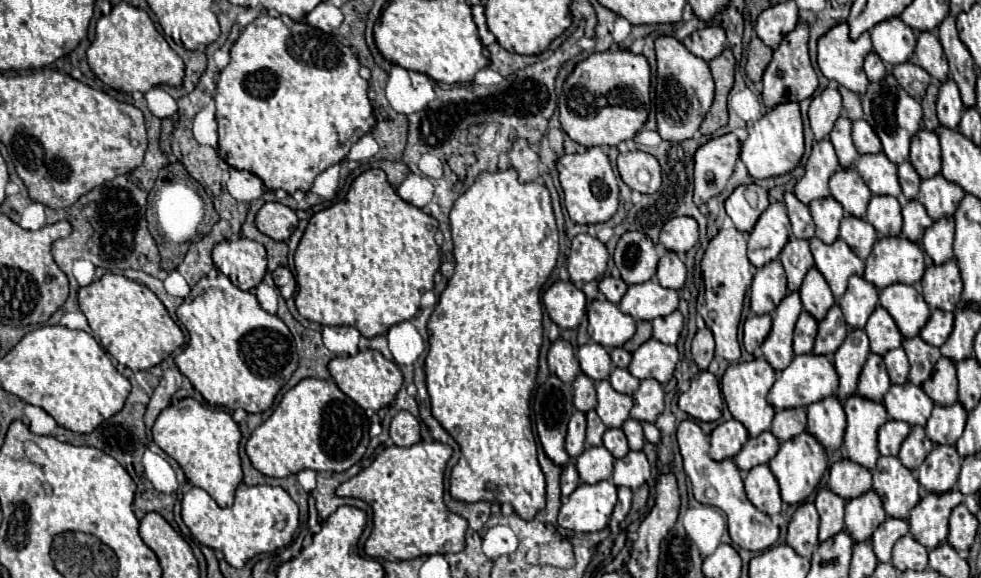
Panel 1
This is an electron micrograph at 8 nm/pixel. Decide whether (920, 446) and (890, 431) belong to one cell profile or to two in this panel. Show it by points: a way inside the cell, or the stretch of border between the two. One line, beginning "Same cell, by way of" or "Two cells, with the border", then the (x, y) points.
Two cells, with the border (898, 456), (901, 444), (905, 441), (905, 438), (908, 438), (909, 432), (911, 431), (912, 427)

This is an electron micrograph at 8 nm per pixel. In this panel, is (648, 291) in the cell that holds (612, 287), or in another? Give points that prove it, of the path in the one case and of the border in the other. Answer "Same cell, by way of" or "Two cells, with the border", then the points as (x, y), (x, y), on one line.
Two cells, with the border (619, 305), (619, 302), (623, 299), (625, 292), (627, 292), (628, 290), (628, 285)

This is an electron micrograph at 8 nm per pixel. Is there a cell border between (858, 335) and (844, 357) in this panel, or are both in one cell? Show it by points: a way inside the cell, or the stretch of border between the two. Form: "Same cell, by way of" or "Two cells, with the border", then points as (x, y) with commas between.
Same cell, by way of (848, 345)

